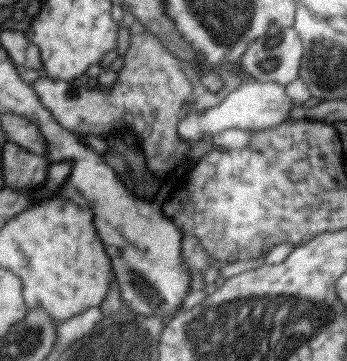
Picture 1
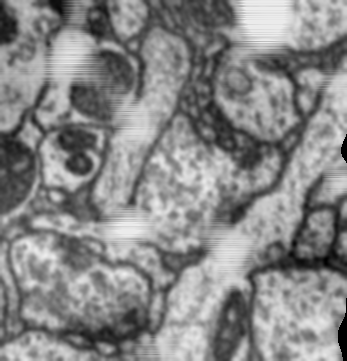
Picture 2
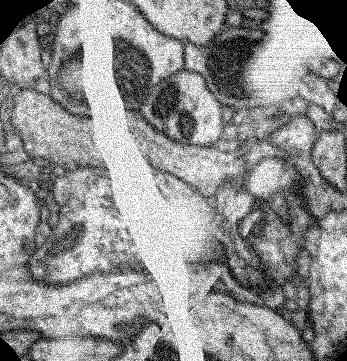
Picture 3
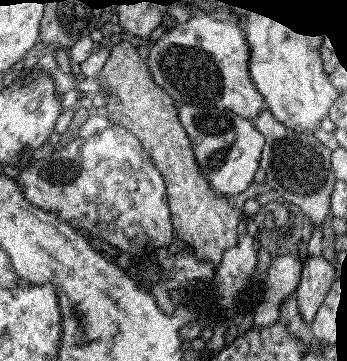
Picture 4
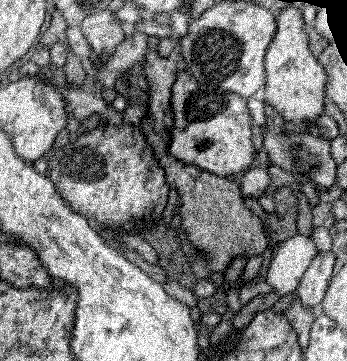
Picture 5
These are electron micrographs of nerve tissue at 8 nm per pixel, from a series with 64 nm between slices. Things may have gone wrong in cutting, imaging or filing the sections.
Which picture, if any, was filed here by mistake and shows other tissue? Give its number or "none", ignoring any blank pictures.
none

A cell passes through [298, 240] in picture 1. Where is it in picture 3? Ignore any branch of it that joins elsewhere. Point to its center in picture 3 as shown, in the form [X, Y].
[257, 261]

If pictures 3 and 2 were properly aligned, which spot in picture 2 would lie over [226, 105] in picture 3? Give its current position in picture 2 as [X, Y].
[43, 186]

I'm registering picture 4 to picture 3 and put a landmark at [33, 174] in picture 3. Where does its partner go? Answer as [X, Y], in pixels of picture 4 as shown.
[80, 99]

